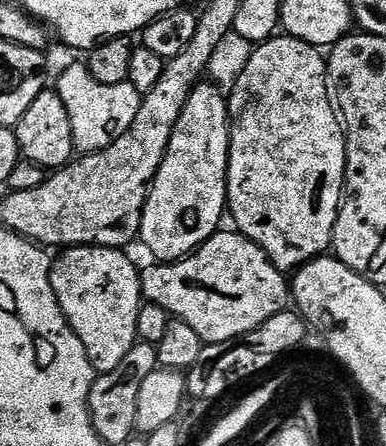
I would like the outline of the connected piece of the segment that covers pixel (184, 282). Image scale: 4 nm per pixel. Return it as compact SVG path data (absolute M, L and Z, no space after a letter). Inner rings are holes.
M219 231L209 237L189 257L173 263L150 263L140 273L143 298L149 304L164 307L164 311L171 313L177 320L188 323L188 327L192 327L192 331L196 331L196 335L200 335L200 339L207 345L234 341L240 335L268 323L272 315L287 308L292 297L287 274L274 266L262 248L237 231L226 232Z

